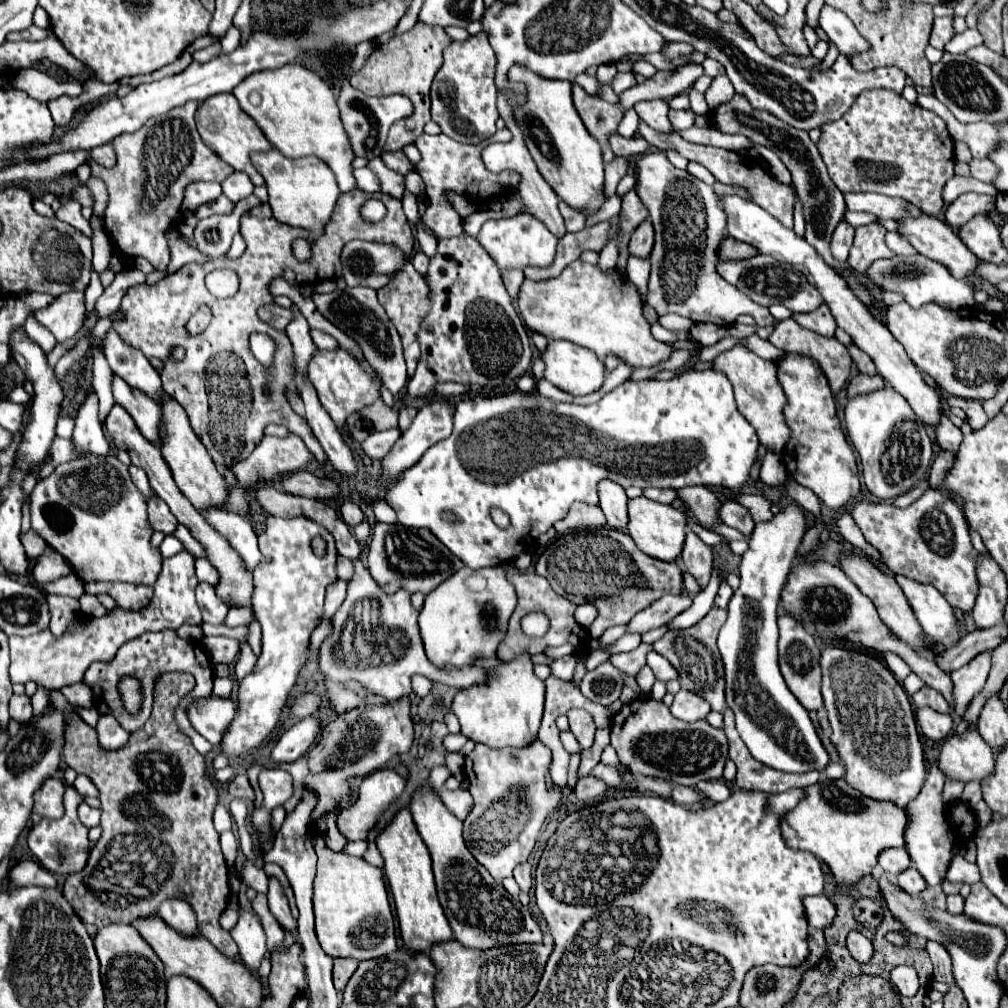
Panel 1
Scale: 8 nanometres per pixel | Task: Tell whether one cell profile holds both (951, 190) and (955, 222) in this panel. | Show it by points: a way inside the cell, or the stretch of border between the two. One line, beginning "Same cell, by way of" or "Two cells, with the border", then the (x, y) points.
Two cells, with the border (945, 206), (951, 204), (951, 202), (954, 202), (961, 194), (967, 194), (967, 192), (996, 195)

